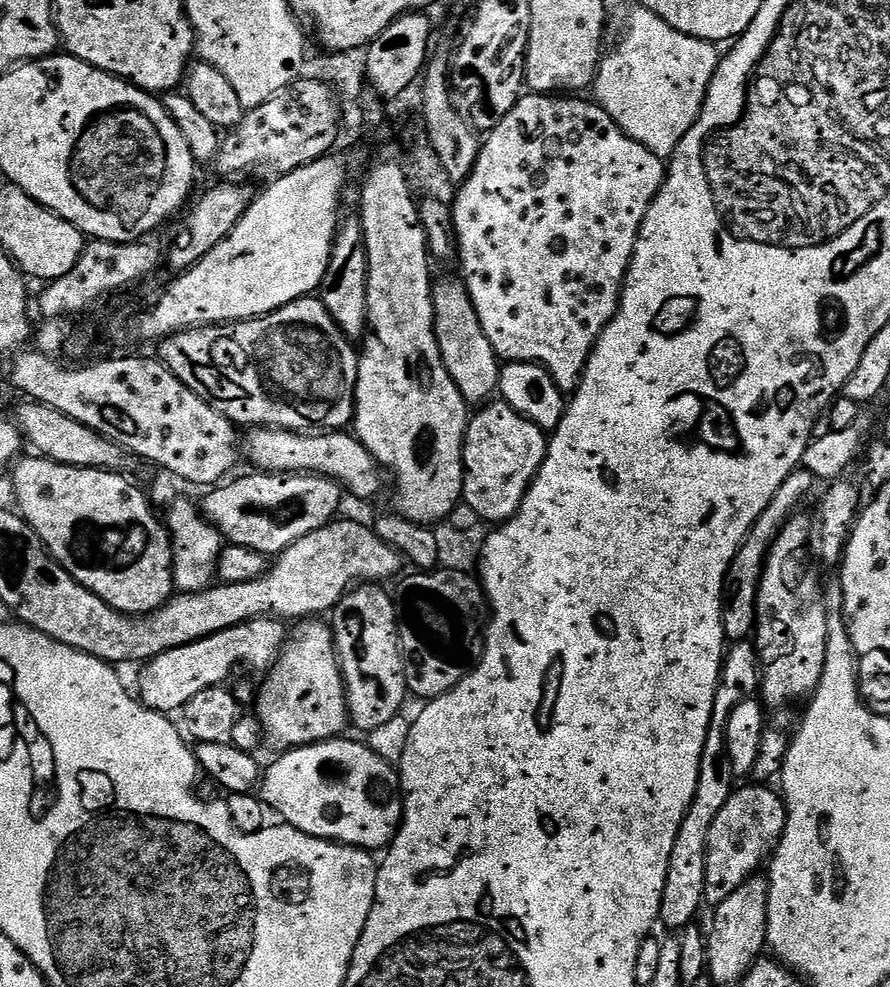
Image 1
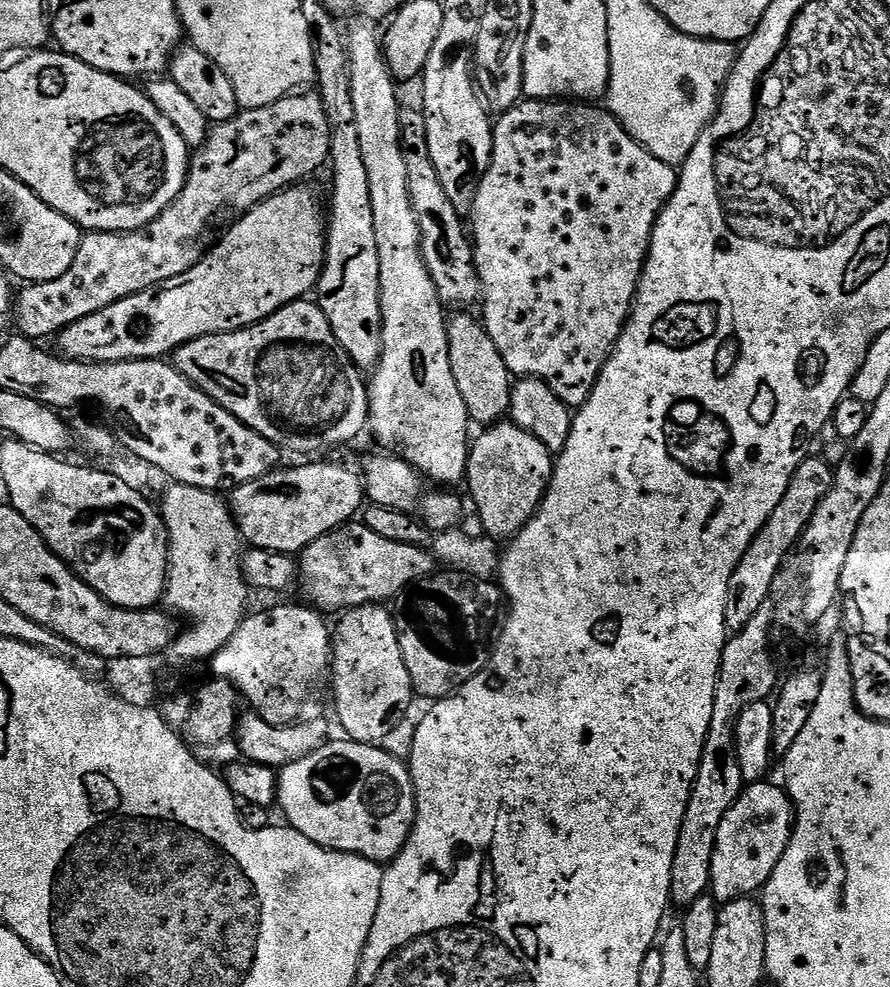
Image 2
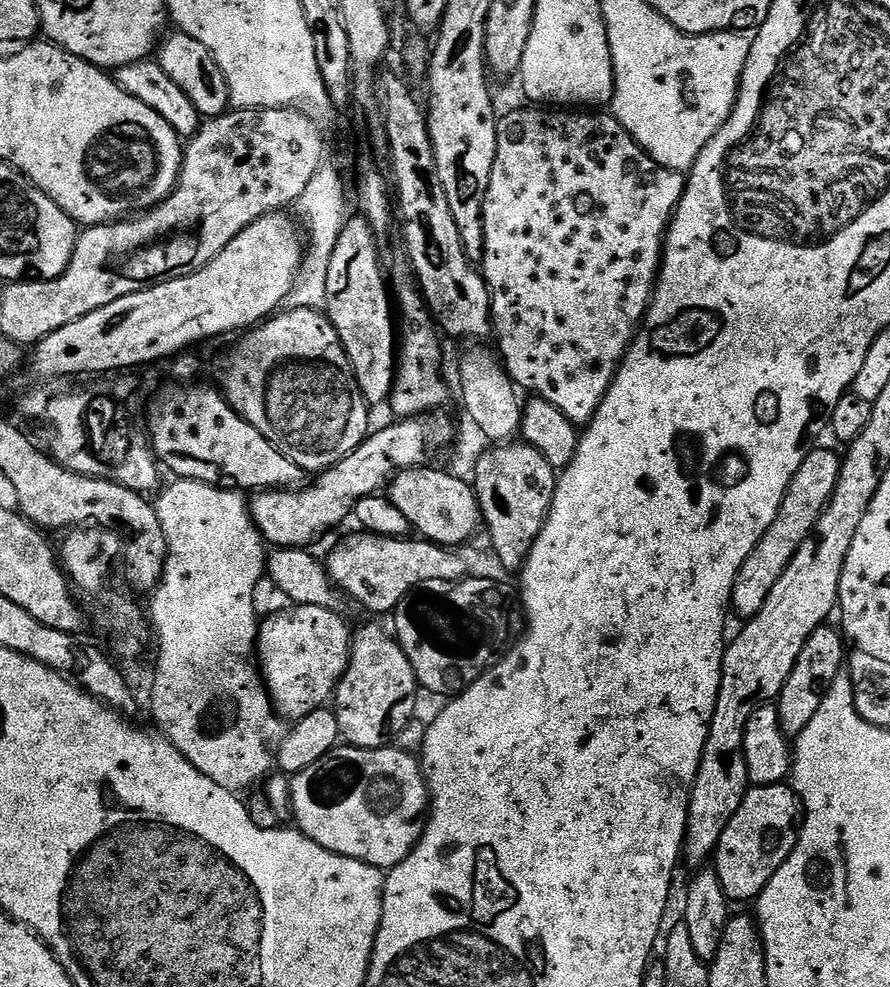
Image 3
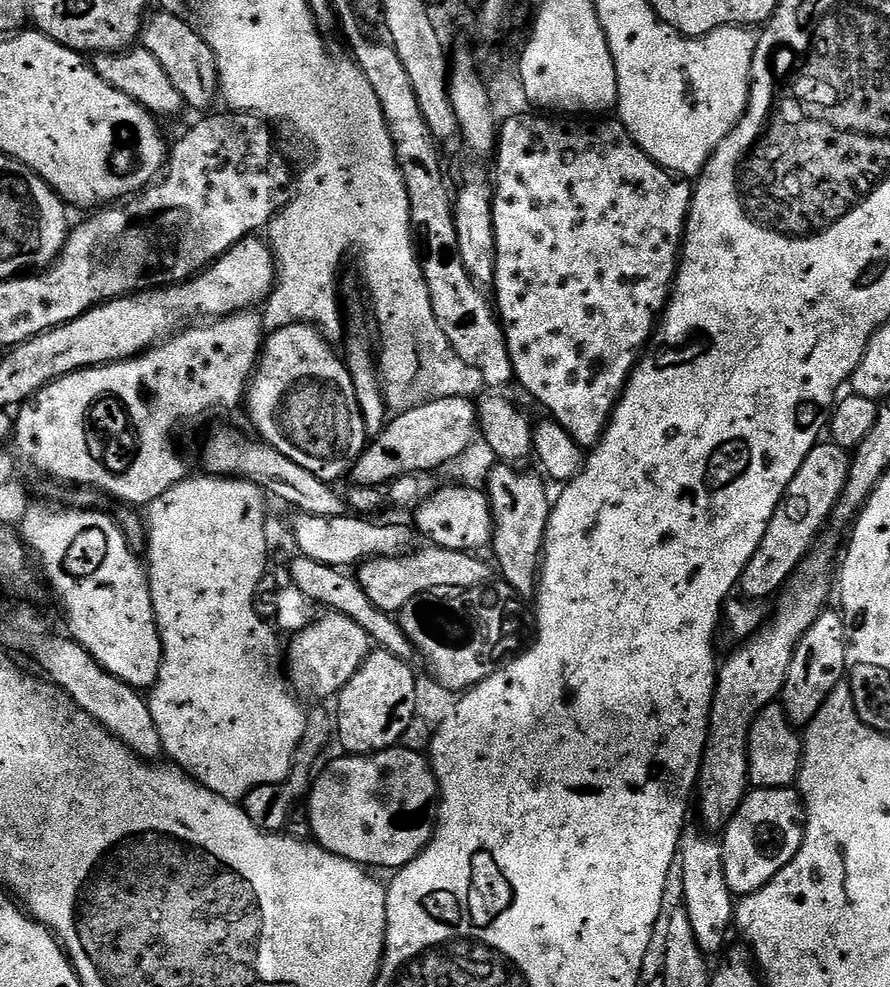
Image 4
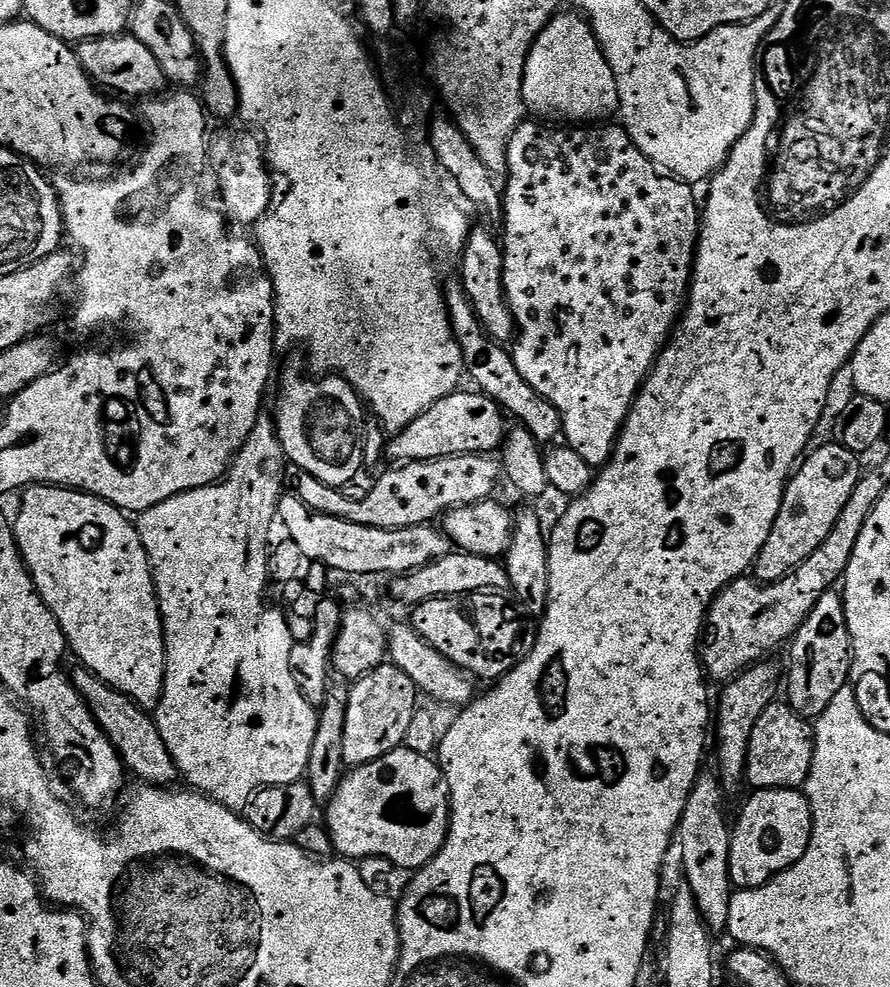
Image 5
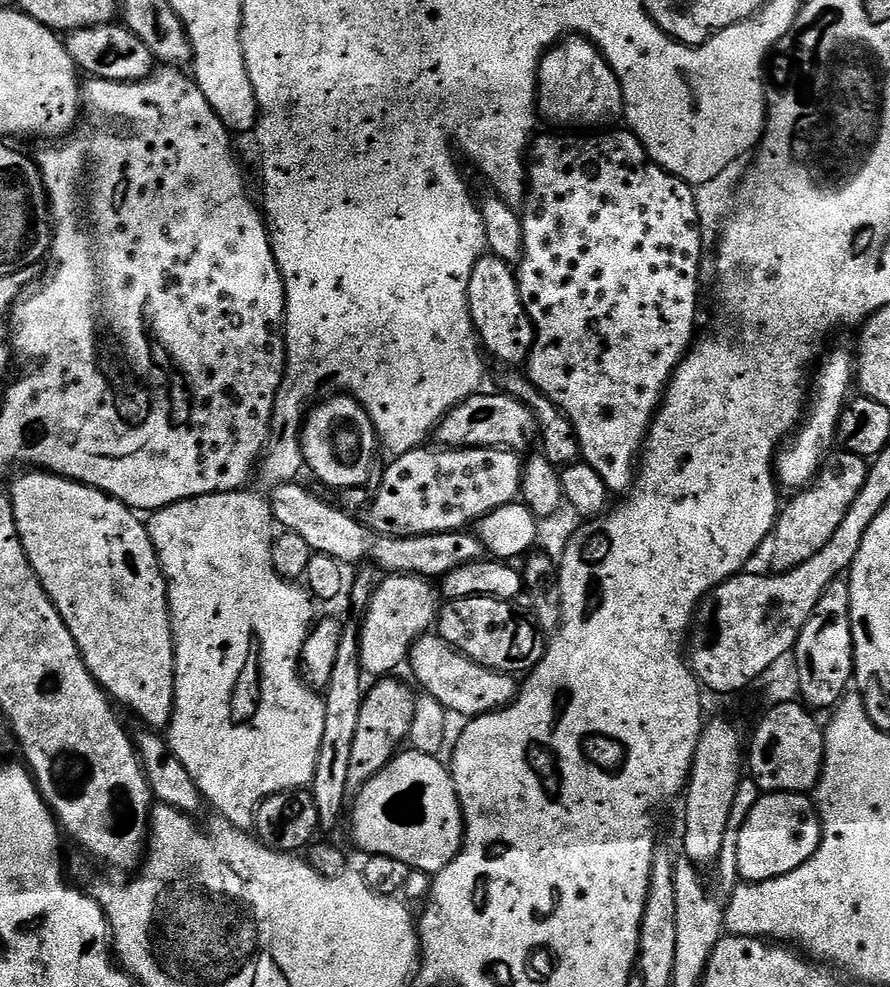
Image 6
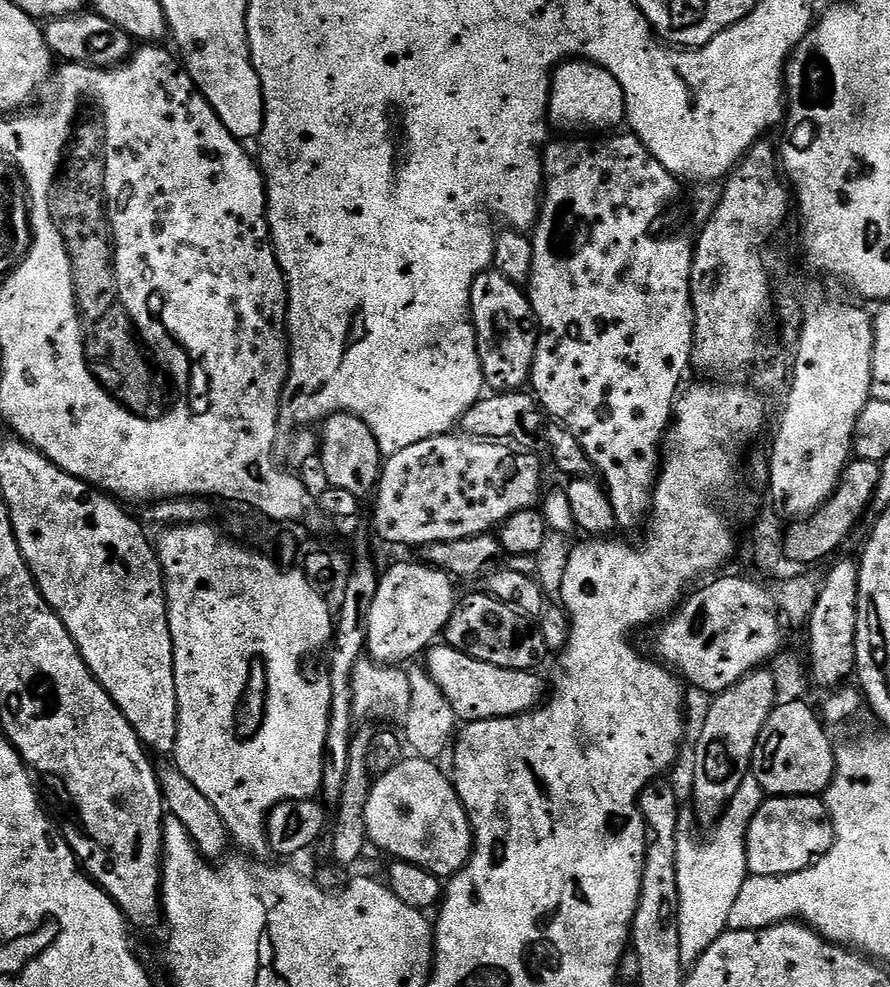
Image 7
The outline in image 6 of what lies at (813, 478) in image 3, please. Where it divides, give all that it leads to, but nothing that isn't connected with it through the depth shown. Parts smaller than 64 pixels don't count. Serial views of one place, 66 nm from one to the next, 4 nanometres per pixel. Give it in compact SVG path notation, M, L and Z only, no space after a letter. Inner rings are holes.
M843 450L833 451L821 464L816 479L807 488L797 491L793 495L796 497L779 509L774 535L770 540L772 564L776 567L773 569L787 570L802 566L802 562L814 558L814 554L818 554L822 546L834 538L834 530L838 530L842 518L846 518L846 510L850 510L854 498L858 498L862 482L866 482L868 465L869 461L863 456Z

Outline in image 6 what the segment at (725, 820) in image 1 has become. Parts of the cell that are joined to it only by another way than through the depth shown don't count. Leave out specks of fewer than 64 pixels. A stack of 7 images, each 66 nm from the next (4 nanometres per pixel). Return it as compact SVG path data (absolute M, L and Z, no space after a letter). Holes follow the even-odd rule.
M770 792L761 795L756 805L750 810L744 823L739 825L734 847L734 869L741 881L750 884L761 884L763 880L773 880L798 870L818 850L820 845L820 813L816 810L813 797L803 792Z

